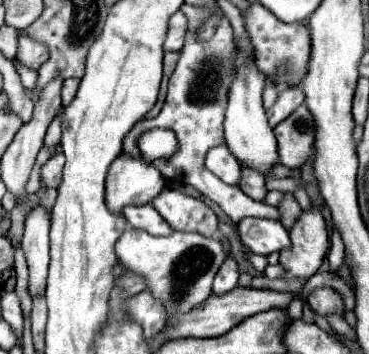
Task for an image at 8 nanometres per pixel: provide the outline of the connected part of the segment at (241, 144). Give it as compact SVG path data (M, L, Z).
M237 51L235 79L229 89L229 105L225 113L225 143L241 165L249 165L249 169L257 169L263 177L269 177L271 169L279 165L279 153L277 153L277 141L273 129L269 127L265 109L261 105L263 87L265 87L265 75L257 71L253 59Z

